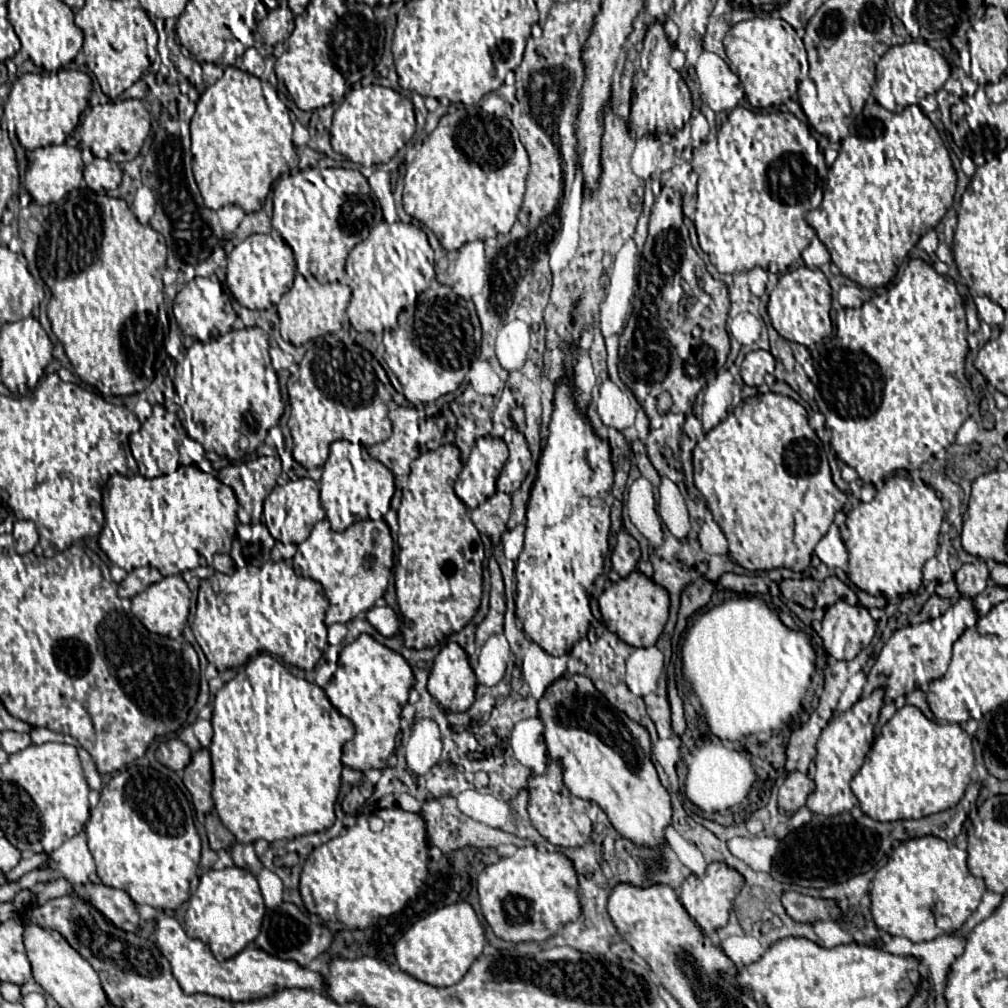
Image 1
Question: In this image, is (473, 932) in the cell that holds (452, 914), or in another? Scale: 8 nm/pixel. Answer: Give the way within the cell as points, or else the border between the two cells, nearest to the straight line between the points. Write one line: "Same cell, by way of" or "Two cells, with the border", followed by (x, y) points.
Same cell, by way of (460, 927)

